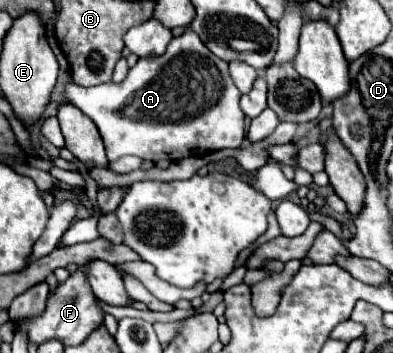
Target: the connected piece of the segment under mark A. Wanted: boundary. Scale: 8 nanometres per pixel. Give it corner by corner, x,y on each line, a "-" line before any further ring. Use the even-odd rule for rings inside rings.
186,30
182,36
178,38
172,38
166,54
162,56
156,56
156,58
140,58
138,64
128,72
126,80
120,82
120,84
114,84
114,82
108,82
108,84
100,84
100,86
94,86
94,88
82,88
82,86
76,86
76,84
68,84
66,86
66,92
64,92
64,98
78,106
88,118
92,118
92,122
96,124
100,134
102,134
102,140
104,140
104,148
106,148
106,156
110,162
118,160
120,156
124,154
132,154
132,156
138,156
142,160
150,160
150,162
158,162
158,160
182,160
186,156
202,156
202,154
210,154
210,152
216,152
216,150
224,150
224,148
240,148
244,136
246,136
246,130
244,130
244,112
240,110
240,90
234,86
230,74
228,74
228,64
222,62
220,58
214,58
214,54
210,54
210,50
206,50
206,46
202,46
198,34
194,34
192,30

